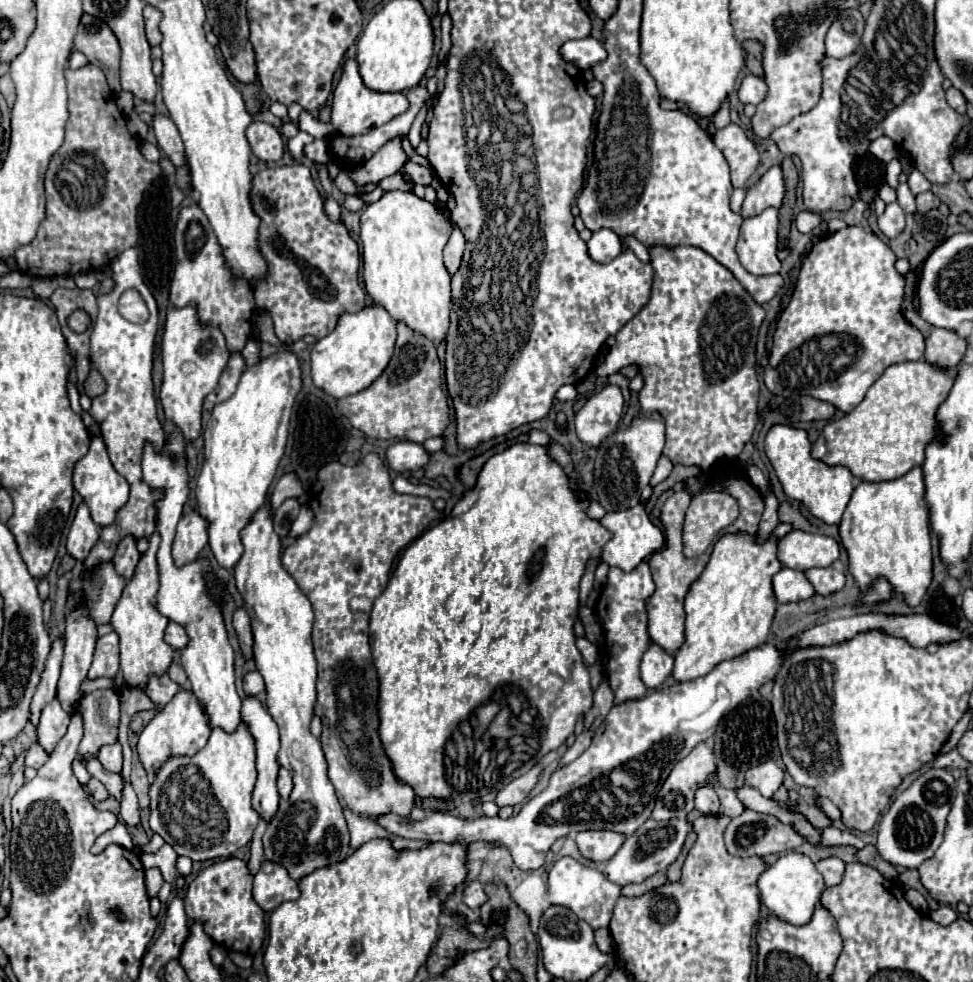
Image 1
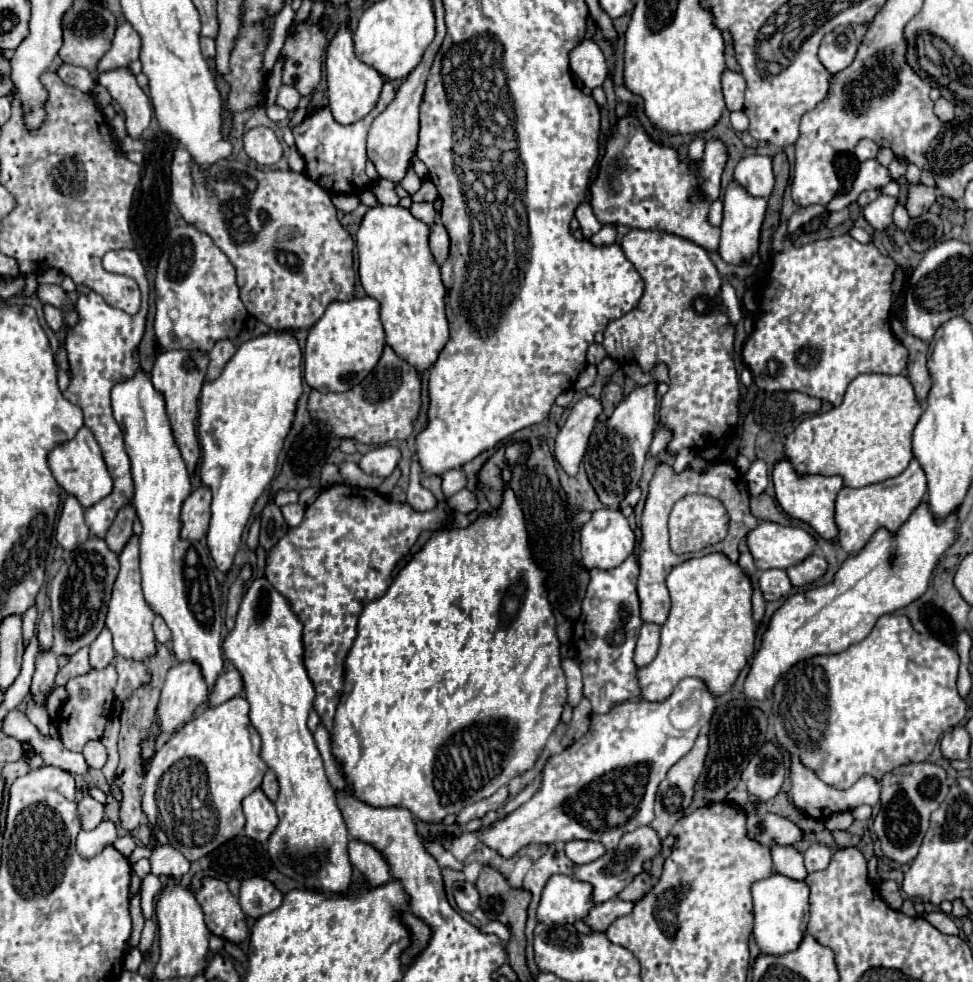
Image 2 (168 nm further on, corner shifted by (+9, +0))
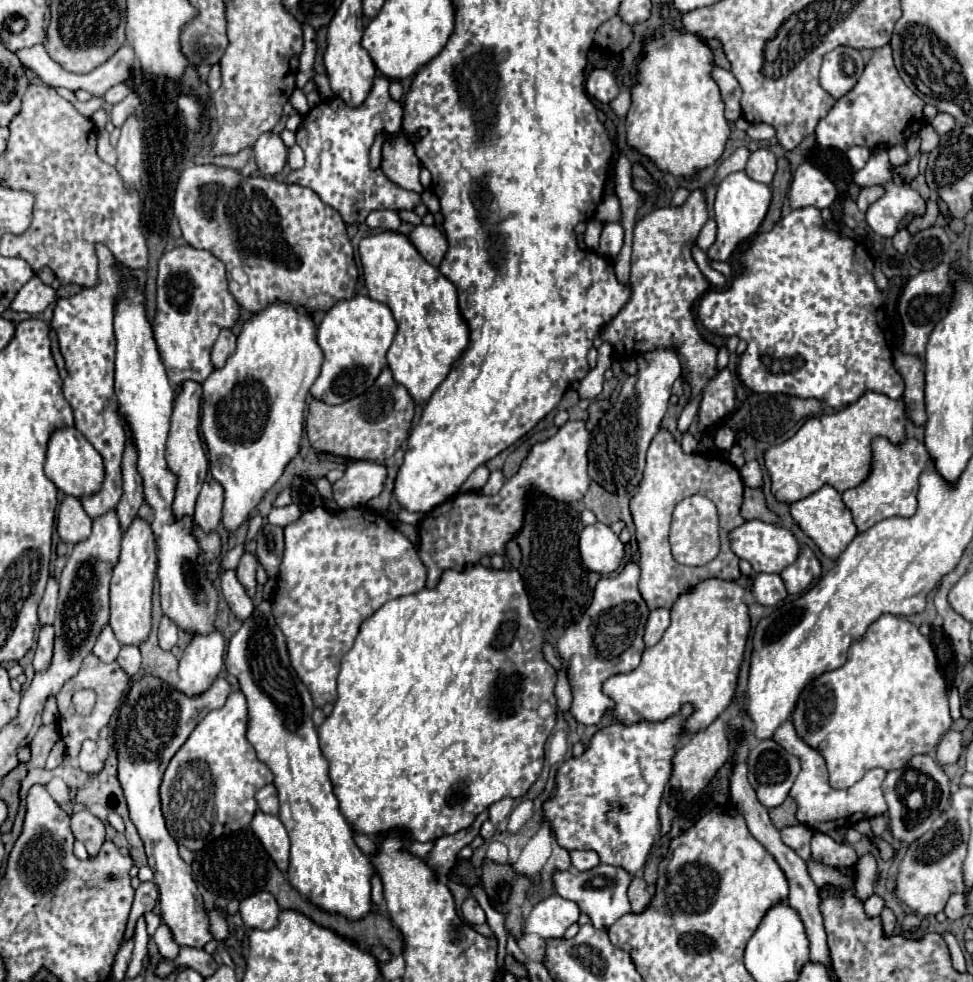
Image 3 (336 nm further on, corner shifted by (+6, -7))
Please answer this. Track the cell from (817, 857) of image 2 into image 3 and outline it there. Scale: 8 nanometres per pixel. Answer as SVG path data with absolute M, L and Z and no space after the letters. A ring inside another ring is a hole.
M818 831L812 835L812 857L836 867L852 867L858 861L856 851L848 843L836 843L832 837Z

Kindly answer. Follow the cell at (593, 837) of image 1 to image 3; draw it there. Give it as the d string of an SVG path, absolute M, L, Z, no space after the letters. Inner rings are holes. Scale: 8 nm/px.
M586 849L586 851L570 851L570 857L572 857L572 865L578 871L590 871L600 863L596 851L590 851L590 849Z

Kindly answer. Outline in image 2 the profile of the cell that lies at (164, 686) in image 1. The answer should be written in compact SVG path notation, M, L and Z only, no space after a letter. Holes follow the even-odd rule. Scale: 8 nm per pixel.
M121 656L115 658L115 668L119 674L117 686L115 686L115 696L119 702L125 702L137 688L147 686L151 682L151 674L145 662L133 662L125 660Z

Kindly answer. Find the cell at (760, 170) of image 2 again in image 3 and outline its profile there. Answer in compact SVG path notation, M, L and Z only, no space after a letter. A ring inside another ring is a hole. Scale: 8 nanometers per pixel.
M756 149L746 165L746 173L760 183L770 183L776 173L776 155L770 149Z

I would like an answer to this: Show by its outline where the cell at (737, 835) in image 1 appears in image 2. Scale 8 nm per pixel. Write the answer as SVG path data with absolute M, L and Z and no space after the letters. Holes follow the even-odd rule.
M759 810L747 812L747 836L767 848L773 842L779 846L791 846L801 840L801 828L783 816Z

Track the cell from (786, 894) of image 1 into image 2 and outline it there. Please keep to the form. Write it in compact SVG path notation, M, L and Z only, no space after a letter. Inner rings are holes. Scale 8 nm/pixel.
M779 872L751 886L755 906L755 940L765 954L785 954L799 946L809 920L809 886L805 880L793 880Z

